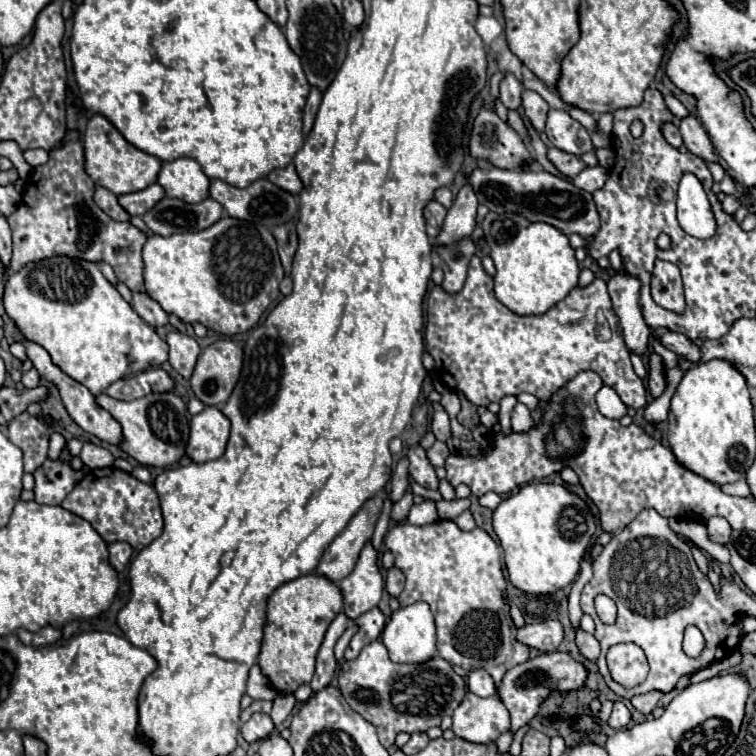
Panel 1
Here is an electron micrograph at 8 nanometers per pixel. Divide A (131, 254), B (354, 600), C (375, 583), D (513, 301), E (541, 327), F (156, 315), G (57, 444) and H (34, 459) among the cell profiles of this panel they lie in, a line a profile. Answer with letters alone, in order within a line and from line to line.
A
B C
D
E
F
G
H

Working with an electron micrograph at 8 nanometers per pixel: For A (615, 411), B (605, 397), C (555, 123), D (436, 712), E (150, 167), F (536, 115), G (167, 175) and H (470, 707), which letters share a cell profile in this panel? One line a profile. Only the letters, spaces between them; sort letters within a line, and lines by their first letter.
A B
C
D
E
F
G
H

